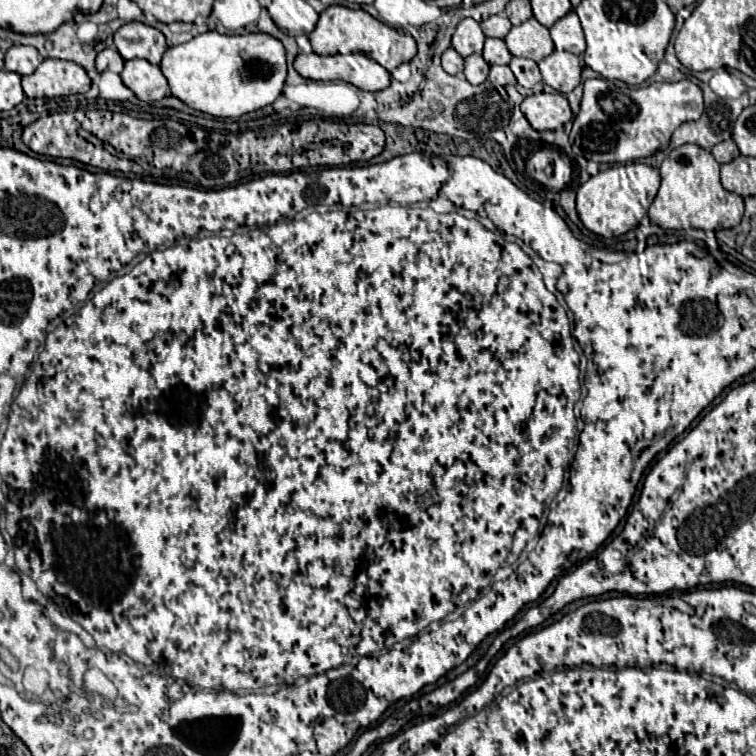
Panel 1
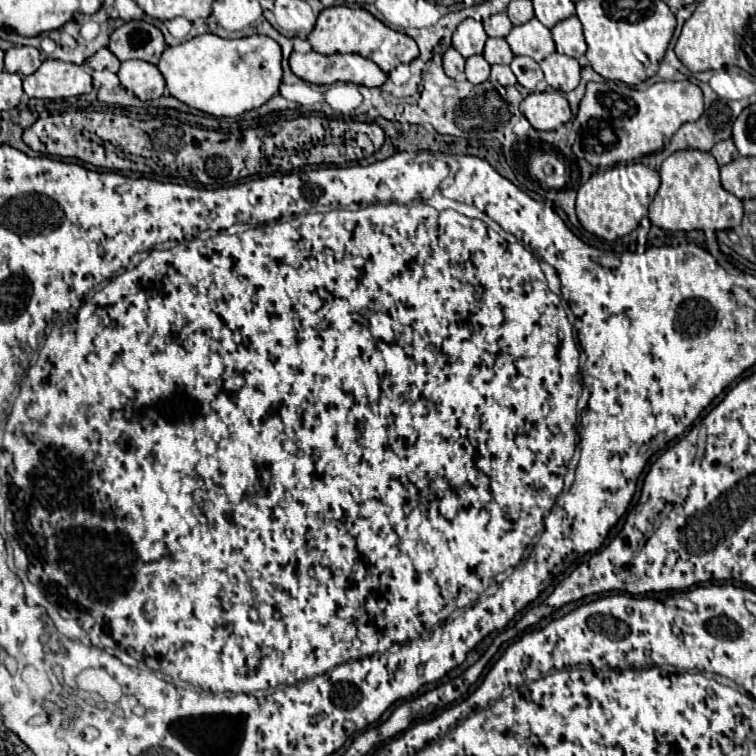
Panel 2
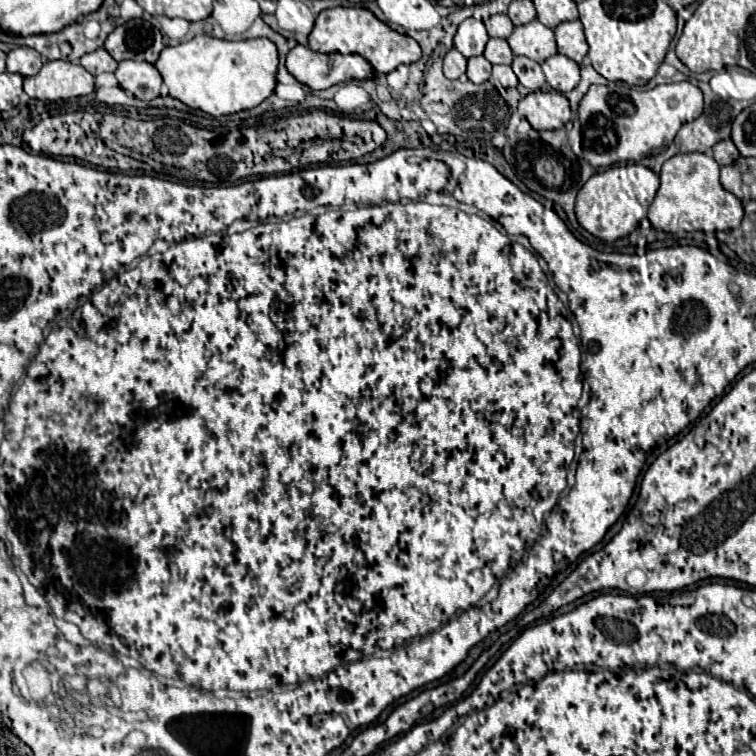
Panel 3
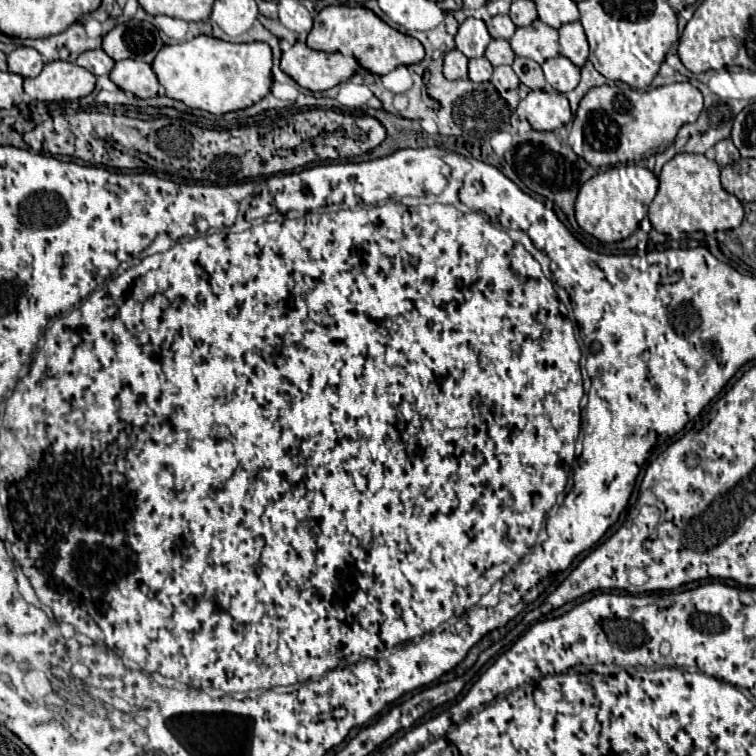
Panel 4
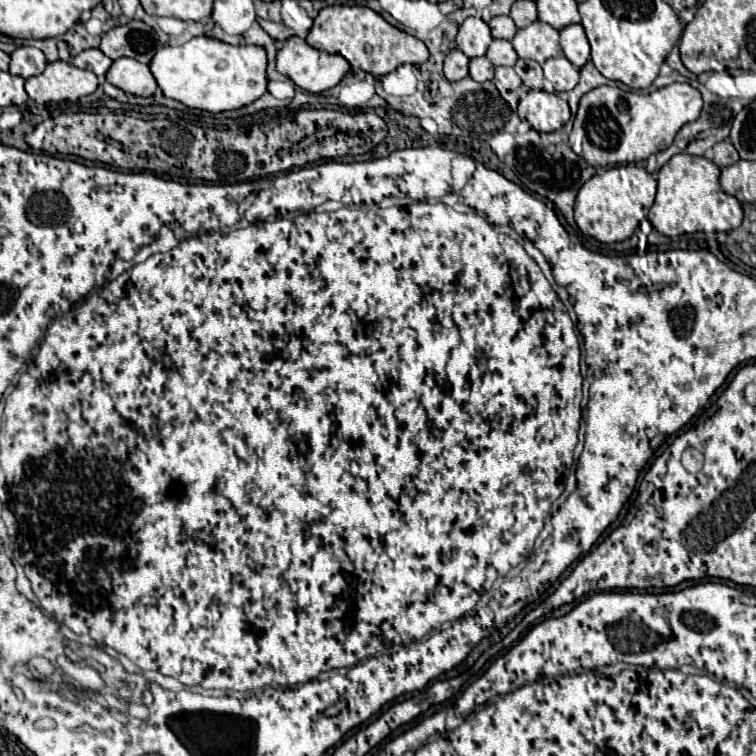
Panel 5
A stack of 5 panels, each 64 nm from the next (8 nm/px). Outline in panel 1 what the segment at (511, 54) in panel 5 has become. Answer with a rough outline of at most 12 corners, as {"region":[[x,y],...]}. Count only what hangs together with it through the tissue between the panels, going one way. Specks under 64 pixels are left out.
{"region":[[486,38],[482,56],[488,64],[510,64],[512,54],[500,38]]}

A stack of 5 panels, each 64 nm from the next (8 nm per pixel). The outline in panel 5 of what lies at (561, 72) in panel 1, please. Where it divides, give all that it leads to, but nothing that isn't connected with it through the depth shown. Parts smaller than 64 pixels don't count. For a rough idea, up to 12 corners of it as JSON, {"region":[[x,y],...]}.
{"region":[[564,56],[544,62],[544,76],[556,92],[578,84],[578,68]]}

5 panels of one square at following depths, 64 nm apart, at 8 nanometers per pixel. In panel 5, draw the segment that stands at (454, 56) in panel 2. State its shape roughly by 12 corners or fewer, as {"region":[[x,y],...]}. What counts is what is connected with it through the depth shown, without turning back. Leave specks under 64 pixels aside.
{"region":[[452,50],[444,60],[444,76],[450,82],[468,76],[470,58]]}

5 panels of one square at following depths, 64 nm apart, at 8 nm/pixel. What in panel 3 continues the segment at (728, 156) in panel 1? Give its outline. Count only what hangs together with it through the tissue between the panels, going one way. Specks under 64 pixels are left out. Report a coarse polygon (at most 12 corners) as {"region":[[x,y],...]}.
{"region":[[732,140],[714,146],[714,160],[720,166],[732,164],[740,154]]}

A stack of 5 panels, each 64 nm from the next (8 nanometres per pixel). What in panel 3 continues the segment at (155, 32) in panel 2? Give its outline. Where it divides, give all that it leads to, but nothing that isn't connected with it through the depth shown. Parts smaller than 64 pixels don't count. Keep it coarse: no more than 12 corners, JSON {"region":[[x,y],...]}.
{"region":[[136,18],[116,26],[104,48],[114,60],[154,64],[162,34]]}

